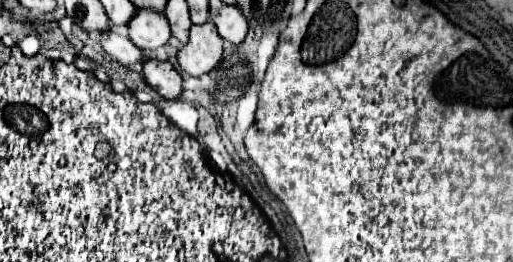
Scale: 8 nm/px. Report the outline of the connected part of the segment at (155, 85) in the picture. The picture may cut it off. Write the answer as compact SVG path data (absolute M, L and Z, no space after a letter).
M144 61L144 79L152 89L156 89L164 99L180 99L182 97L182 77L176 69L166 61Z

